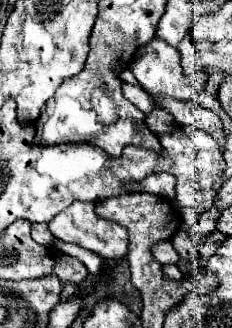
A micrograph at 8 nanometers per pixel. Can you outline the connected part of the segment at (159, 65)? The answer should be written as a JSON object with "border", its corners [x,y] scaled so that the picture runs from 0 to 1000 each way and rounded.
{"border":[[[681,110],[655,128],[603,140],[603,152],[586,159],[586,177],[569,183],[560,207],[586,226],[595,256],[629,280],[647,280],[655,293],[741,293],[741,299],[767,299],[767,305],[828,305],[862,274],[875,274],[905,223],[888,207],[871,207],[845,226],[802,232],[802,220],[776,195],[767,146],[733,140],[716,122],[698,122]]]}

